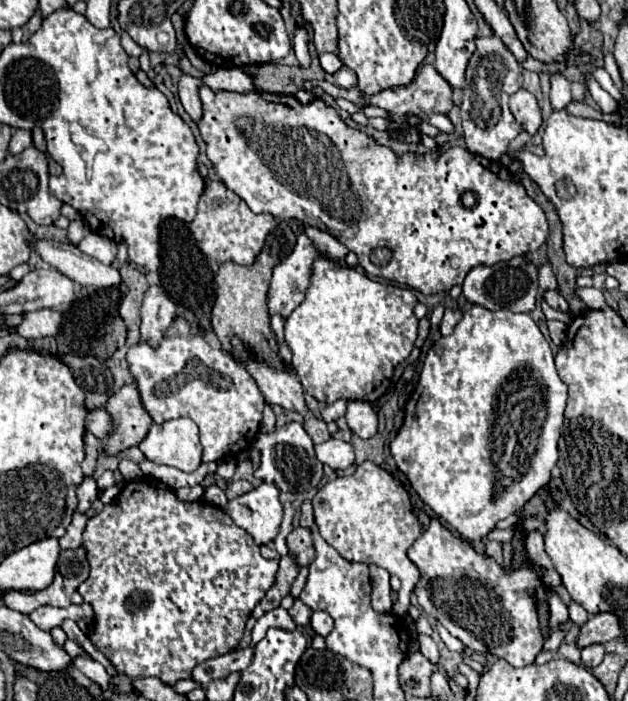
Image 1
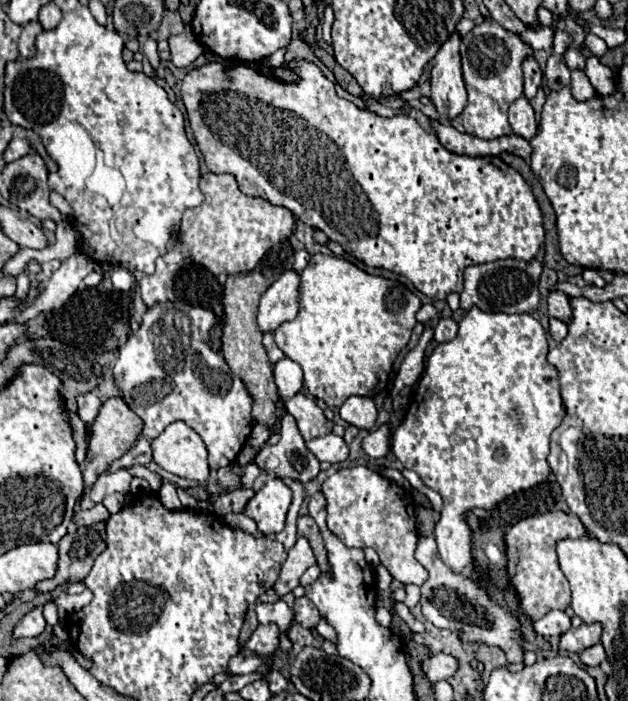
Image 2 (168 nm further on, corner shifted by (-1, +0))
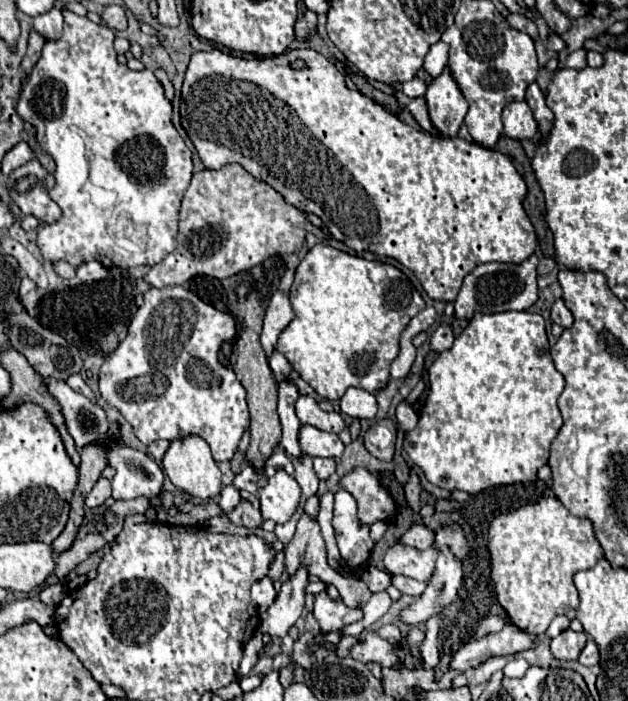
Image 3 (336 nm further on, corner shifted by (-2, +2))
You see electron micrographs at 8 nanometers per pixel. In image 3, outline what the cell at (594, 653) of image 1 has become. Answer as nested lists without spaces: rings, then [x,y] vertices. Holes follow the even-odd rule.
[[[593,639],[587,641],[587,645],[585,645],[585,649],[581,651],[581,655],[579,655],[577,661],[579,661],[581,665],[597,665],[597,663],[599,663],[599,647],[597,647],[597,643],[595,643]]]

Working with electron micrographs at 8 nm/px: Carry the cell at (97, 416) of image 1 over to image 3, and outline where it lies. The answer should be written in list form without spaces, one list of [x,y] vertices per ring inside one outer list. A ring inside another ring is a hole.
[[[73,375],[73,377],[69,377],[69,381],[67,381],[67,385],[73,389],[73,391],[77,391],[77,393],[83,393],[85,397],[89,397],[93,403],[95,403],[95,395],[93,395],[93,391],[91,391],[91,387],[81,379],[81,375]]]

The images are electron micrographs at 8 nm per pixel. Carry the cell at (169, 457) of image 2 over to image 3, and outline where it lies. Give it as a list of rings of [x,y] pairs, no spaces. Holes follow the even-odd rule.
[[[187,435],[187,437],[173,439],[169,443],[169,449],[163,455],[161,463],[163,463],[163,469],[169,475],[171,483],[177,489],[181,489],[181,491],[185,491],[185,493],[189,493],[193,497],[209,499],[209,497],[215,497],[223,487],[221,485],[221,471],[219,471],[217,463],[211,457],[209,445],[199,435]]]

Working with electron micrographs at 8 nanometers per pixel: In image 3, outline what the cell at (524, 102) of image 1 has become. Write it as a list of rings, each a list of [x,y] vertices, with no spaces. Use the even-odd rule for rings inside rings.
[[[513,101],[503,109],[503,125],[511,139],[531,139],[537,133],[537,121],[525,101]]]

